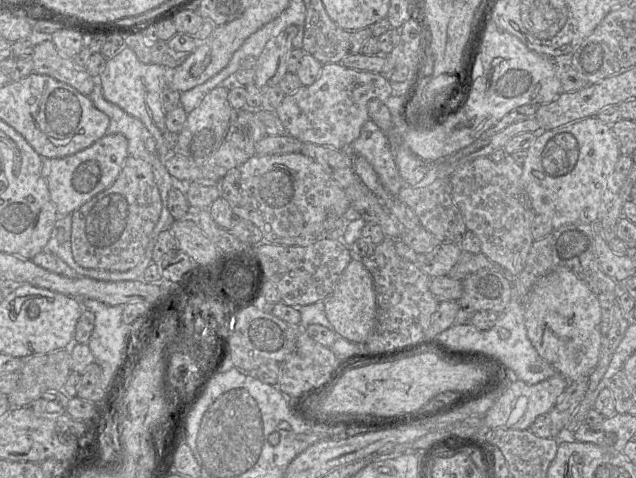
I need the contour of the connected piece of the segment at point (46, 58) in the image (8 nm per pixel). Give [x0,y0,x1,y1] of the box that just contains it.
[31,38,97,96]

